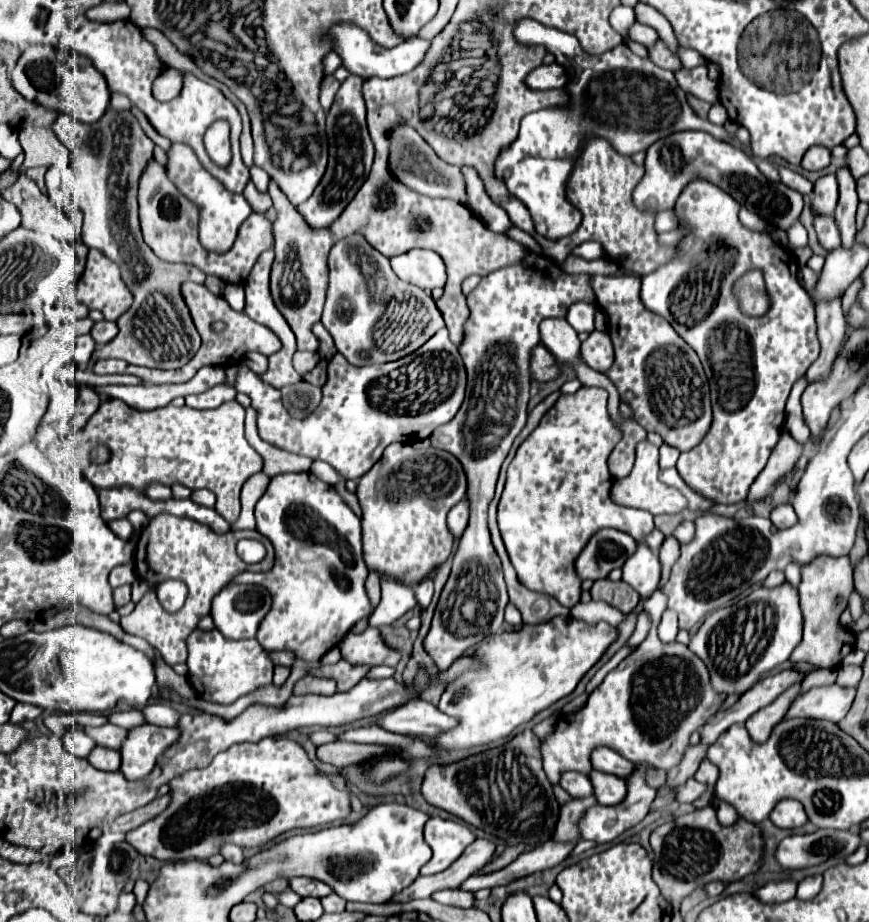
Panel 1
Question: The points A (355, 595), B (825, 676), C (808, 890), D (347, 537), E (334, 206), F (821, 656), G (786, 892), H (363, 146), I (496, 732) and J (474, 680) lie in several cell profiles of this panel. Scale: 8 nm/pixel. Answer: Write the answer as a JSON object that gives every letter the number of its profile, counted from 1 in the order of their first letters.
{"A":1,"B":2,"C":3,"D":1,"E":4,"F":5,"G":6,"H":4,"I":7,"J":7}

